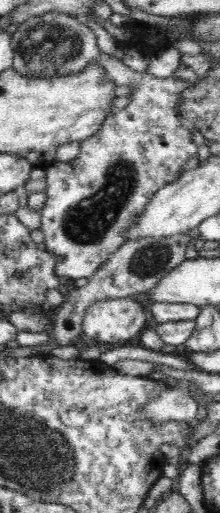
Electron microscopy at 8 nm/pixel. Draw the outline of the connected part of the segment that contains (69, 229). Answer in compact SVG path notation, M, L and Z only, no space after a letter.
M102 51L100 52L100 58L98 58L98 60L101 63L101 66L106 69L107 77L116 86L129 86L131 88L131 92L128 93L130 102L125 108L122 108L122 110L114 110L106 115L98 133L94 134L94 136L90 136L90 138L81 143L81 152L78 154L78 157L74 158L71 162L52 162L52 164L48 164L45 168L46 183L48 183L48 186L46 186L46 191L44 192L44 194L46 194L46 204L44 204L44 208L41 210L42 224L40 228L44 233L46 245L45 252L54 258L59 258L58 264L56 264L56 268L54 268L54 273L56 273L58 278L66 277L74 280L80 278L89 280L99 270L102 266L101 264L106 262L106 260L111 257L111 254L114 254L120 246L128 241L127 238L125 238L125 230L130 225L136 224L136 220L138 220L137 217L146 210L146 204L150 202L150 198L152 198L158 190L164 188L164 186L179 180L180 175L182 175L183 172L183 166L188 162L191 156L195 156L198 152L198 147L192 142L193 134L179 123L179 116L176 111L178 94L189 86L188 81L182 80L174 75L166 78L156 78L150 75L148 71L134 71L126 64L122 63L122 59L110 56Z

